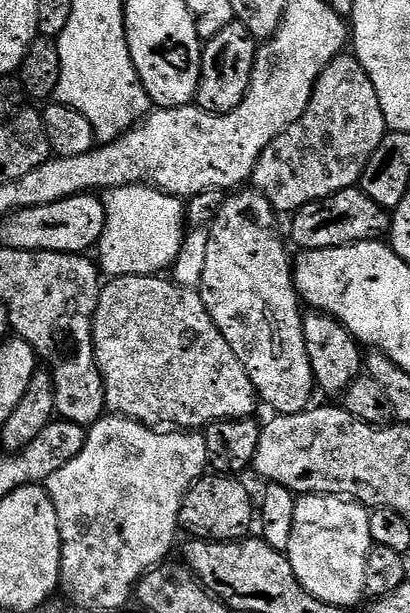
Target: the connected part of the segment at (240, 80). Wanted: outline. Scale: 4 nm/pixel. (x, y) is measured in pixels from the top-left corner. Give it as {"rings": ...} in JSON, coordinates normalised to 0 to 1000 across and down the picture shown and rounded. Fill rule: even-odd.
{"rings":[[[578,33],[556,38],[493,77],[493,129],[483,134],[480,171],[510,186],[554,186],[590,168],[610,142],[632,70],[605,46]]]}

